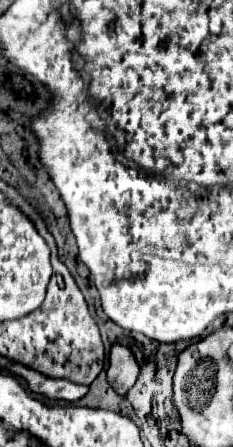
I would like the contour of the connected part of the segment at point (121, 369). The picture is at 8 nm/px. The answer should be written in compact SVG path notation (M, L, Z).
M112 344L110 356L108 356L108 382L110 386L124 396L138 380L140 376L140 364L134 358L132 350L124 344Z

